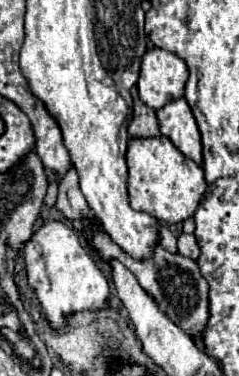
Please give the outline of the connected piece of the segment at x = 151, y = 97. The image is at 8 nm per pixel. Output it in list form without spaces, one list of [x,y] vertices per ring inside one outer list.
[[[154,48],[148,50],[142,58],[140,78],[136,86],[140,92],[140,100],[150,108],[160,110],[168,102],[184,96],[186,80],[186,62],[172,52]]]

